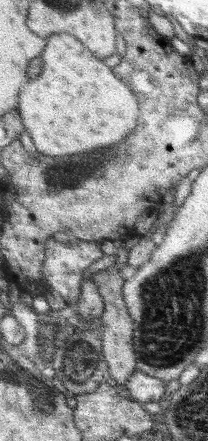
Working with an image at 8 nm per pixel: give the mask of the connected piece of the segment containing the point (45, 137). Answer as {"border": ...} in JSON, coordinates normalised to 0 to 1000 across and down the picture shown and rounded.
{"border":[[[288,75],[231,88],[231,116],[202,125],[212,156],[202,166],[115,197],[115,215],[91,220],[87,256],[101,261],[115,293],[135,297],[173,340],[240,356],[423,347],[462,338],[500,338],[500,329],[558,329],[596,320],[663,288],[673,247],[668,224],[611,190],[587,188],[534,152],[510,152],[481,134],[351,79]]]}

